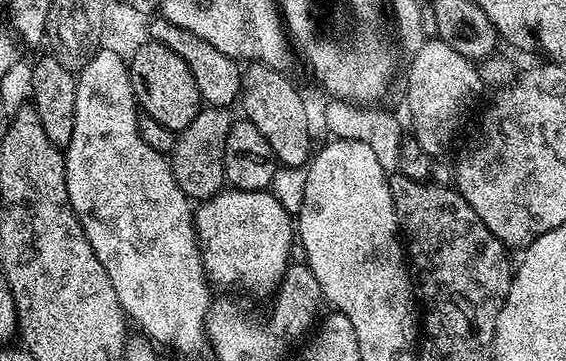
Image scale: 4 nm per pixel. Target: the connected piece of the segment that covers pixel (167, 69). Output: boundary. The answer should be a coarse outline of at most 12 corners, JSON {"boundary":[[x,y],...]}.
{"boundary":[[145,43],[128,60],[140,110],[180,133],[203,106],[183,57]]}

